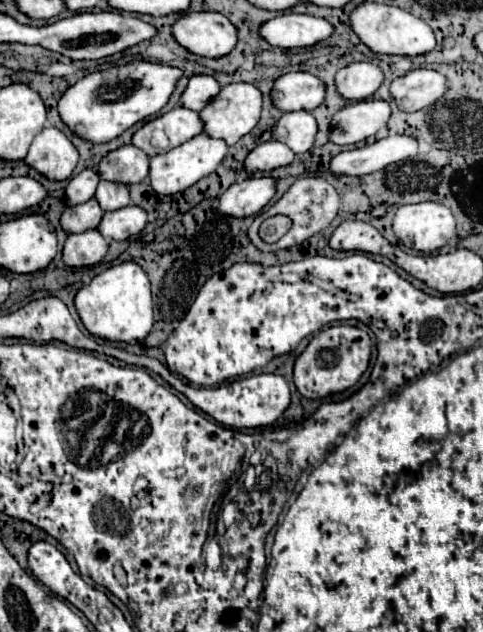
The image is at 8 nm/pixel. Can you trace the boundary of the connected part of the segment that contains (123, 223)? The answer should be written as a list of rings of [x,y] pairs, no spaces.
[[[127,205],[117,211],[107,211],[99,223],[99,233],[107,239],[127,239],[137,235],[147,225],[147,211],[143,207]]]

